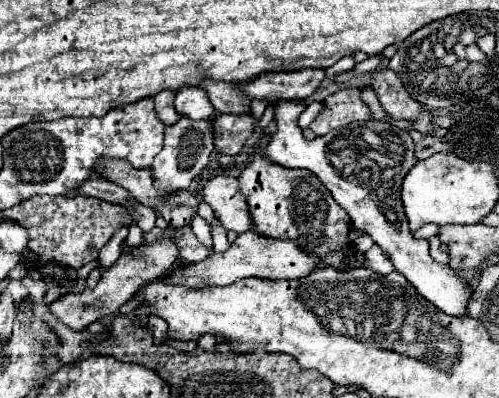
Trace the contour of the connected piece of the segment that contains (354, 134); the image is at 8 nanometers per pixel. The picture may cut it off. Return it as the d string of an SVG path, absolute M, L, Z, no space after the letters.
M296 101L276 103L278 131L264 149L264 157L286 169L312 171L326 185L338 205L346 209L352 225L364 229L376 241L376 245L380 245L396 271L400 271L424 299L448 315L466 315L466 303L472 289L462 283L448 265L434 263L428 255L428 241L416 239L408 229L400 201L400 185L404 175L416 163L410 133L406 129L398 129L392 123L370 119L364 123L348 123L310 141L298 127L298 117L302 111L304 105Z

